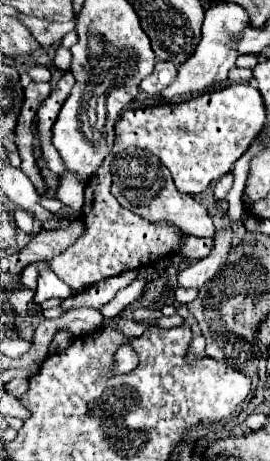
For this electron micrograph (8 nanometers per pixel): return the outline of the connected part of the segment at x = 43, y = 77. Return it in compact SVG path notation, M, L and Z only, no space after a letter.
M33 65L33 67L29 67L29 77L33 81L51 81L51 73L49 73L49 69L45 65Z

